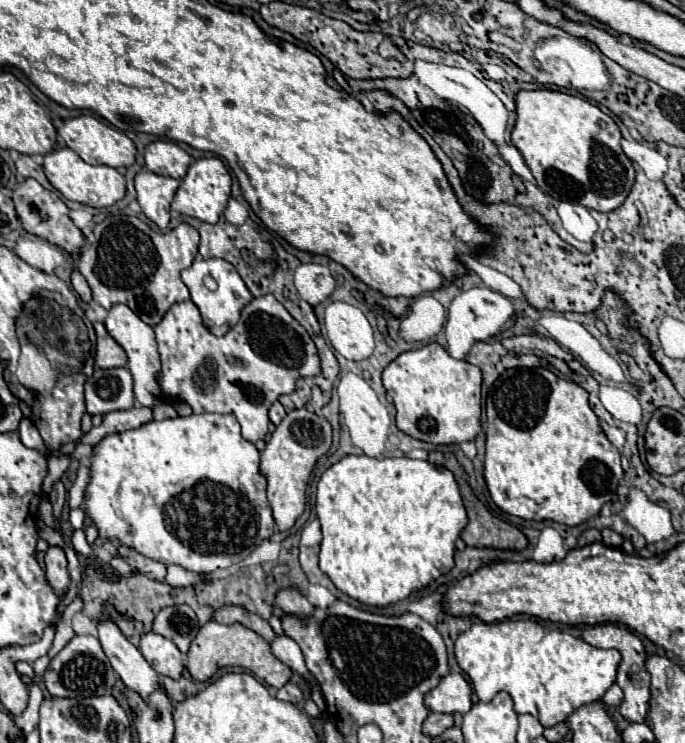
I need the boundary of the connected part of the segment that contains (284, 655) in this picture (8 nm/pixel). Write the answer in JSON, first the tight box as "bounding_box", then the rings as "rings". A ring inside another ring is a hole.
{"bounding_box":[270,636,310,678],"rings":[[[276,636],[274,638],[274,642],[270,644],[270,648],[272,648],[272,654],[280,660],[280,662],[284,662],[286,666],[290,666],[294,672],[298,672],[300,676],[304,676],[304,678],[310,678],[310,672],[308,672],[308,668],[306,668],[306,664],[304,664],[304,656],[302,656],[302,650],[300,650],[300,646],[292,640],[292,638],[288,638],[288,636]]]}

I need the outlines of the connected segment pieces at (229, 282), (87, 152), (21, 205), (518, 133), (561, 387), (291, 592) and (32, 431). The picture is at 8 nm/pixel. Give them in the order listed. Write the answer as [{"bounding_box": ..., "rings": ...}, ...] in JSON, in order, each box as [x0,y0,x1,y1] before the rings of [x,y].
[{"bounding_box":[182,260,252,336],"rings":[[[196,260],[192,262],[192,266],[182,270],[182,280],[190,290],[192,302],[198,306],[202,314],[204,326],[214,336],[222,336],[226,334],[226,330],[236,326],[242,308],[252,300],[252,294],[246,288],[244,280],[236,272],[236,268],[226,260]]]},{"bounding_box":[58,116,136,168],"rings":[[[78,116],[78,118],[64,120],[58,134],[64,138],[66,146],[72,148],[86,164],[104,164],[112,168],[128,168],[134,164],[134,156],[136,156],[134,142],[124,132],[108,126],[106,122],[94,116]]]},{"bounding_box":[12,178,86,254],"rings":[[[26,178],[22,184],[18,184],[12,192],[12,200],[18,212],[18,218],[22,222],[22,228],[30,234],[36,234],[44,240],[48,240],[50,244],[66,250],[68,254],[76,254],[78,248],[86,246],[86,236],[82,234],[82,230],[70,220],[70,210],[68,206],[62,202],[62,198],[58,196],[58,192],[46,190],[42,184],[38,184],[34,178]]]},{"bounding_box":[512,90,636,212],"rings":[[[520,90],[516,96],[516,114],[518,120],[512,130],[512,144],[524,156],[526,166],[532,170],[536,184],[538,188],[542,188],[542,192],[550,194],[556,200],[578,202],[598,212],[612,212],[626,200],[626,196],[630,194],[636,182],[634,166],[628,160],[628,156],[622,152],[620,146],[622,132],[618,124],[598,106],[590,104],[580,96],[572,96],[564,92]]]},{"bounding_box":[484,368,624,526],"rings":[[[510,368],[492,384],[490,394],[486,398],[486,414],[488,414],[488,428],[486,428],[485,440],[484,479],[492,500],[506,514],[512,514],[512,516],[518,516],[524,520],[554,520],[554,522],[560,522],[566,526],[578,526],[578,524],[590,520],[592,516],[596,516],[600,512],[600,508],[606,502],[610,502],[612,496],[616,494],[616,488],[624,476],[624,470],[620,466],[620,452],[616,446],[610,444],[610,440],[602,432],[598,416],[588,406],[586,390],[580,388],[576,382],[562,380],[546,368]]]},{"bounding_box":[276,588,314,616],"rings":[[[284,588],[276,592],[276,606],[280,606],[286,614],[298,614],[298,616],[310,616],[314,606],[308,602],[308,598],[298,588]]]},{"bounding_box":[18,418,48,456],"rings":[[[24,418],[24,420],[20,422],[18,432],[20,432],[20,440],[22,440],[22,444],[24,444],[24,446],[34,448],[34,450],[38,450],[40,454],[45,456],[45,452],[48,447],[44,444],[42,436],[38,434],[38,428],[36,428],[28,418]]]}]

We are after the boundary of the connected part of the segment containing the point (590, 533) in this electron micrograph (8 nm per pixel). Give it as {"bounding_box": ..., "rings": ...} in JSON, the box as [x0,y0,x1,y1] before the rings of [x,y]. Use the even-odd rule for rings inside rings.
{"bounding_box":[578,528,602,546],"rings":[[[592,528],[582,532],[582,536],[578,538],[578,546],[586,546],[586,544],[601,541],[602,541],[601,532],[596,528]]]}

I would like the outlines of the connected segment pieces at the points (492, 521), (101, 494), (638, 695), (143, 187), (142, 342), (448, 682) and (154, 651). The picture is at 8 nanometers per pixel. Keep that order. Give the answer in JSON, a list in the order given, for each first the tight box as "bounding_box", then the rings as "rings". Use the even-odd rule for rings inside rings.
[{"bounding_box":[444,454,528,550],"rings":[[[448,454],[448,458],[444,456],[444,466],[448,466],[448,470],[454,474],[460,486],[460,494],[470,520],[462,532],[462,540],[468,546],[476,546],[476,548],[488,546],[488,548],[500,548],[500,550],[524,550],[528,546],[526,536],[516,526],[510,526],[508,522],[494,518],[484,508],[484,504],[472,492],[466,480],[466,472],[458,464],[454,454]]]},{"bounding_box":[82,414,274,574],"rings":[[[192,414],[192,416],[178,416],[178,418],[168,418],[168,420],[152,420],[142,424],[140,428],[134,430],[124,430],[116,434],[104,436],[98,444],[92,446],[92,456],[90,456],[90,480],[84,490],[84,504],[82,504],[86,516],[92,520],[92,524],[98,530],[100,538],[106,538],[118,546],[128,546],[140,554],[144,554],[150,560],[162,562],[164,566],[168,564],[178,564],[188,572],[196,574],[212,574],[214,570],[220,568],[230,568],[232,564],[240,564],[246,556],[254,552],[254,548],[272,536],[274,532],[274,518],[270,504],[266,500],[266,478],[260,474],[260,452],[256,446],[248,440],[242,438],[240,426],[232,414]]]},{"bounding_box":[582,624,650,722],"rings":[[[598,624],[598,626],[590,626],[582,632],[582,640],[588,642],[590,646],[598,646],[598,648],[616,648],[622,654],[622,662],[618,666],[618,676],[616,676],[616,684],[624,690],[624,702],[620,704],[620,712],[624,718],[632,720],[632,722],[644,722],[646,720],[646,712],[650,708],[650,674],[644,668],[646,662],[646,652],[644,646],[640,642],[640,638],[636,634],[632,634],[628,628],[618,626],[618,624]]]},{"bounding_box":[136,170,180,230],"rings":[[[142,170],[136,178],[136,192],[138,192],[138,204],[142,206],[142,212],[160,228],[164,230],[170,222],[170,204],[174,200],[174,194],[180,186],[178,180],[168,176],[158,176],[150,170]]]},{"bounding_box":[104,306,162,406],"rings":[[[112,306],[108,312],[108,318],[104,322],[108,334],[124,348],[124,352],[128,354],[128,370],[132,372],[134,378],[134,396],[142,406],[156,406],[160,404],[162,398],[162,390],[158,386],[158,374],[160,374],[160,358],[158,358],[158,350],[156,350],[156,340],[154,340],[154,330],[144,324],[128,306]]]},{"bounding_box":[424,672,472,714],"rings":[[[450,672],[446,678],[442,678],[438,688],[434,688],[426,694],[424,704],[432,712],[466,714],[472,706],[470,694],[472,694],[472,690],[470,690],[470,684],[464,680],[464,676]]]},{"bounding_box":[138,632,184,680],"rings":[[[148,632],[142,636],[138,650],[142,652],[146,662],[150,662],[150,666],[158,674],[170,676],[174,680],[178,680],[182,676],[182,670],[184,670],[182,652],[168,638],[154,634],[154,632]]]}]

